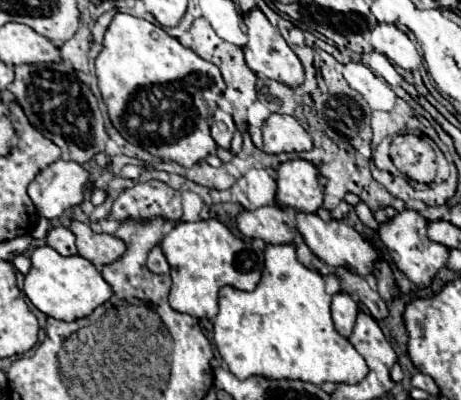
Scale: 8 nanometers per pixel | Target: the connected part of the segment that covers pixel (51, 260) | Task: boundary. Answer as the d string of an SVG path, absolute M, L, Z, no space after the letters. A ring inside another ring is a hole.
M49 245L37 247L31 253L31 269L25 275L23 291L41 313L61 321L75 321L87 317L93 309L103 305L113 295L113 289L105 283L105 279L91 261L79 255L63 257Z

